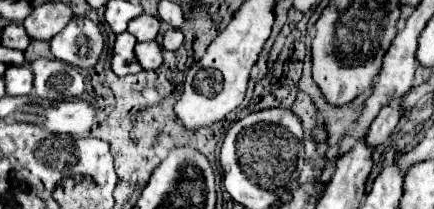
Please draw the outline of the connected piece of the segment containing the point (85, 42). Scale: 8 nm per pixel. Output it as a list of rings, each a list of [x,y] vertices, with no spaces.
[[[74,16],[68,26],[50,40],[52,54],[78,68],[94,68],[104,52],[104,38],[90,18]]]

